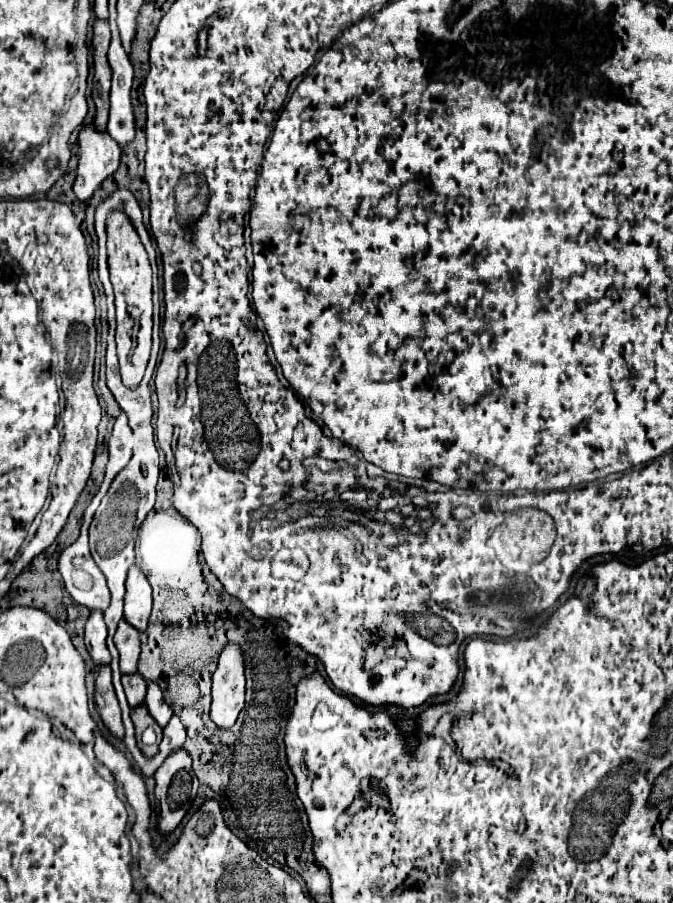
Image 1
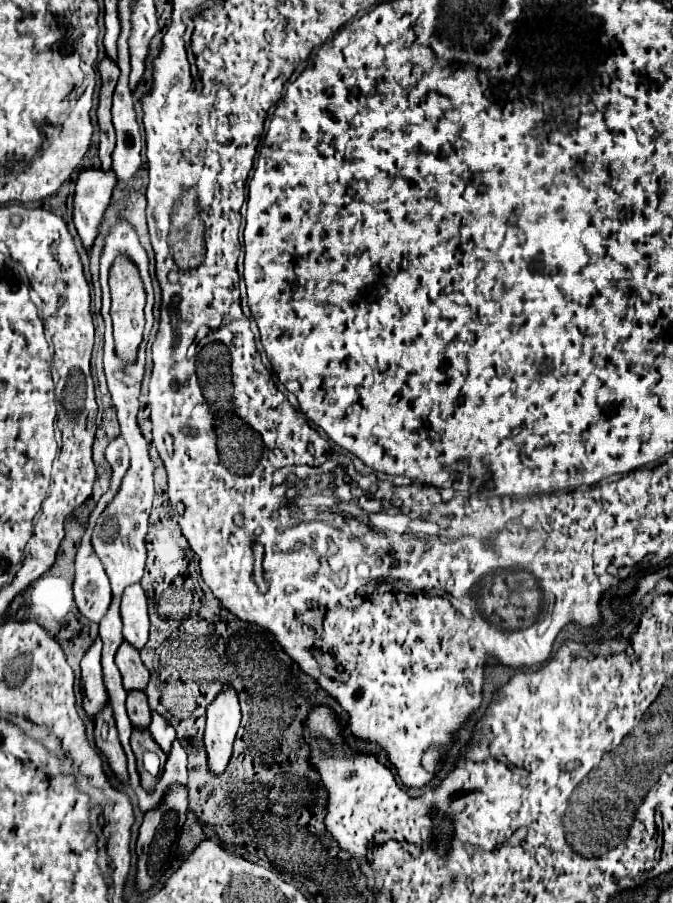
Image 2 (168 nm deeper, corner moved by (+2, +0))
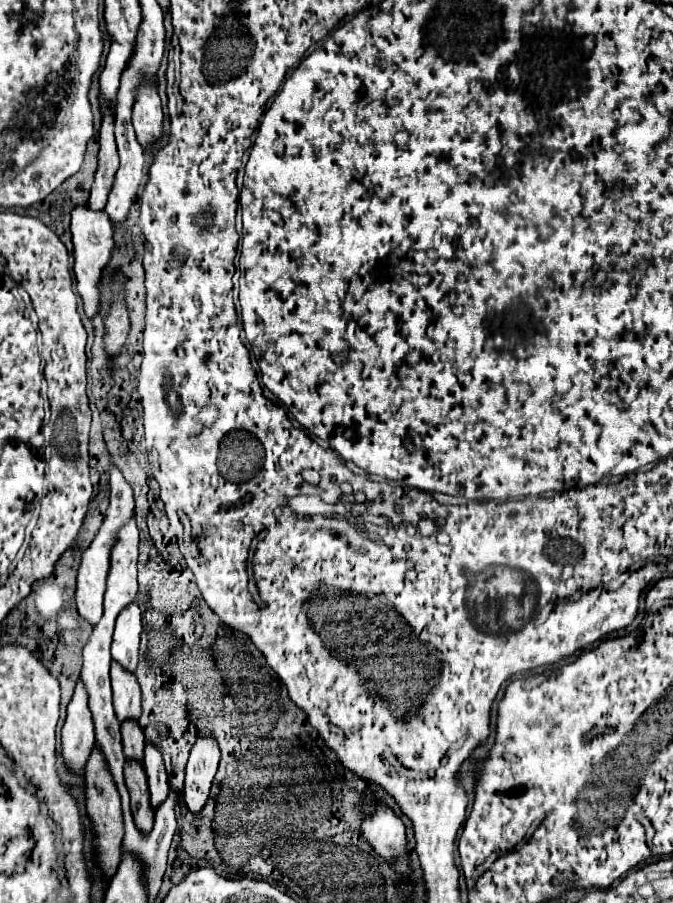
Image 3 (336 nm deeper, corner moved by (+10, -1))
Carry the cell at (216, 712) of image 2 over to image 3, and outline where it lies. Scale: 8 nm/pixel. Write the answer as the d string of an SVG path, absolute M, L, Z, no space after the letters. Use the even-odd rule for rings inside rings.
M213 737L197 739L187 763L183 789L183 801L191 813L199 813L205 807L217 765L219 765L217 741Z

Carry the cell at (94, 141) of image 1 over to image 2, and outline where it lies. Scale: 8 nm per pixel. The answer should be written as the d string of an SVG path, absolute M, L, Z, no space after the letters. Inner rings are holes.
M83 168L77 174L73 222L87 250L91 250L93 246L93 240L97 236L97 226L109 204L115 184L117 184L115 170L103 172L101 168Z

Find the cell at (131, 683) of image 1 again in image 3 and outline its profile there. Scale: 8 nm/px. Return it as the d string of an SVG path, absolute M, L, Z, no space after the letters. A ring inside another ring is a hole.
M121 723L121 733L123 733L123 753L125 753L125 759L143 761L145 735L143 735L139 723Z

